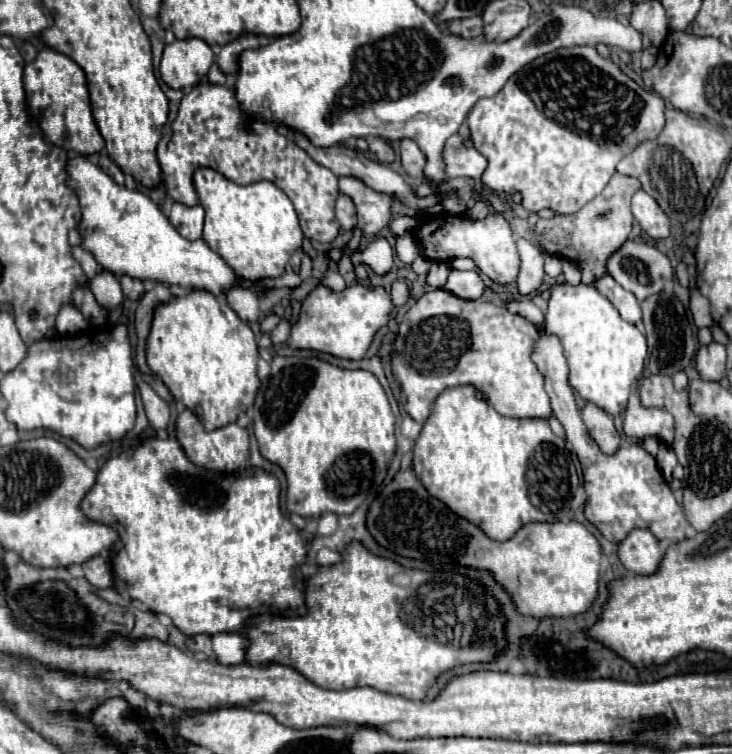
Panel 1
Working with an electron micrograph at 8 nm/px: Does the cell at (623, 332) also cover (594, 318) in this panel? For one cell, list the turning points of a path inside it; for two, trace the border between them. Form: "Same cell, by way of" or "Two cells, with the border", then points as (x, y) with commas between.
Same cell, by way of (609, 328)

